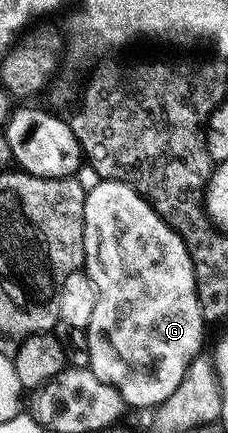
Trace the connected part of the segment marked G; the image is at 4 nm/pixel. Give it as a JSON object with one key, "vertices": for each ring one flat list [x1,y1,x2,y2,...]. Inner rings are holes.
{"vertices":[[99,180,95,184,86,189,83,204,83,269,99,291,91,324,87,324,84,330,89,353,87,369,99,376,103,384,111,384,111,388,115,388,115,392,119,392,125,401,126,407,156,408,175,392,184,380,188,366,202,353,207,321,201,315,195,268,185,241,129,183]]}

